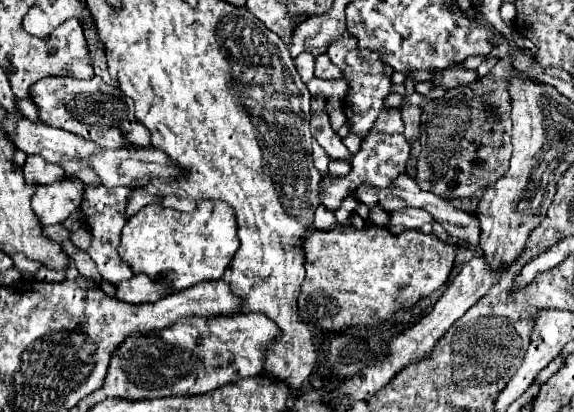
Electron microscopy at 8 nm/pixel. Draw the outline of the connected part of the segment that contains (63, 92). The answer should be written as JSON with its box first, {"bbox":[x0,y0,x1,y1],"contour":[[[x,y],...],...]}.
{"bbox":[30,76,150,148],"contour":[[[48,76],[32,84],[30,98],[36,104],[38,118],[44,124],[92,140],[100,148],[126,146],[126,142],[130,142],[130,146],[150,144],[150,134],[146,134],[144,126],[138,126],[134,118],[134,106],[128,104],[126,94],[108,86],[100,76],[90,80],[80,80],[74,76]]]}

